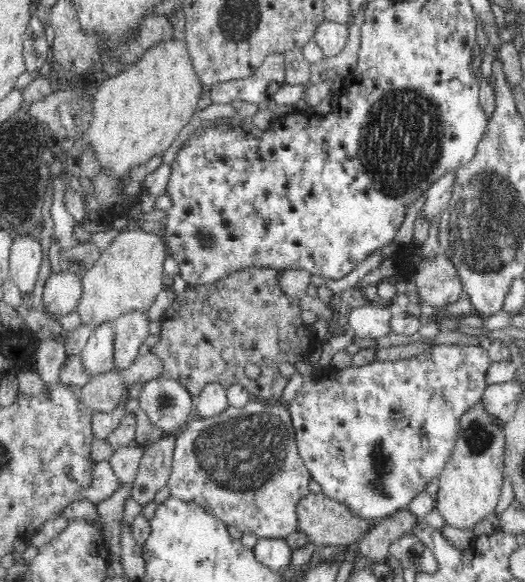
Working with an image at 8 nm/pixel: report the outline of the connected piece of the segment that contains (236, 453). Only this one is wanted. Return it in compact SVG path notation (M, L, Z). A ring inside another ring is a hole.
M255 399L250 400L244 407L236 408L228 405L223 411L213 414L209 418L191 417L186 421L176 433L176 448L174 450L174 458L172 462L172 472L167 486L170 495L180 500L198 504L204 511L212 514L220 523L224 525L236 526L240 532L252 533L260 538L284 539L289 534L299 531L299 517L298 504L302 503L310 496L311 491L309 487L311 476L309 470L306 468L302 457L297 451L297 444L295 443L295 430L292 424L292 417L290 416L289 407L282 403L282 400L272 399Z

